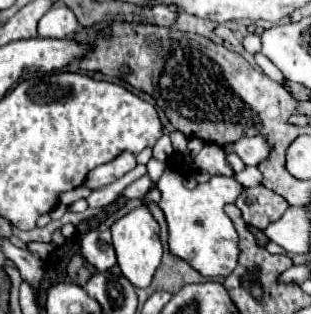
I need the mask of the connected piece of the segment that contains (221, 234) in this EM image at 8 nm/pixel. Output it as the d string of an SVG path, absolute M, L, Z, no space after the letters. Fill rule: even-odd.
M167 169L161 175L157 189L161 191L159 207L169 231L169 251L187 261L203 277L231 275L239 259L239 237L223 207L233 203L243 187L231 177L211 177L207 183L199 183L195 189L189 189L183 185L183 177L177 171Z

